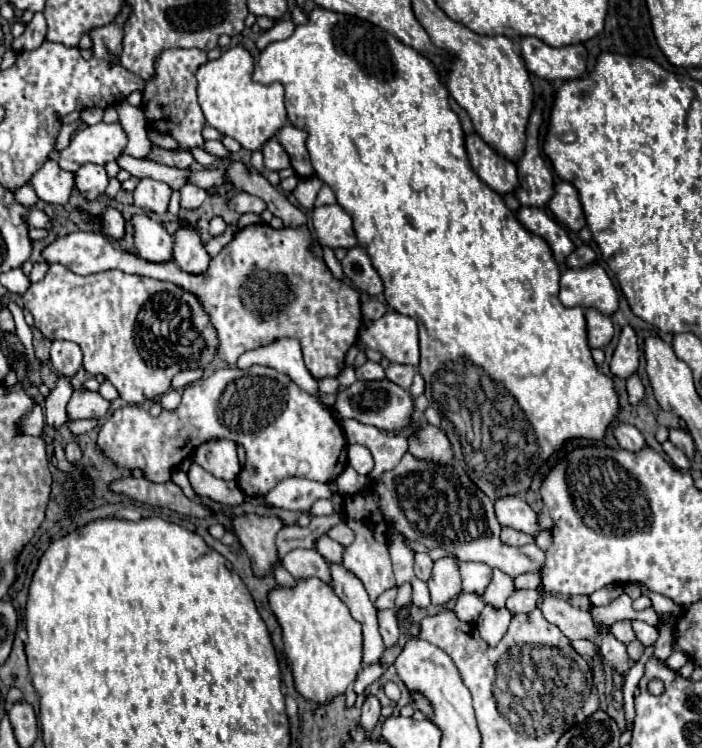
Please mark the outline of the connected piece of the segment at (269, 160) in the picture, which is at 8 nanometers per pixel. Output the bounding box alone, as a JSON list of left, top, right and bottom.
[263,139,289,171]

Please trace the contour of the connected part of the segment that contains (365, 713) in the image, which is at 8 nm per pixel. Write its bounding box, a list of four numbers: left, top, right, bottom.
[361,695,381,731]

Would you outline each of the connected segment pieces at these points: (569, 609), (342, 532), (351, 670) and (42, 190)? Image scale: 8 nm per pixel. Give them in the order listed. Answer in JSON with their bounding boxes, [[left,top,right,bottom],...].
[[541,595,595,641],[325,521,353,545],[269,577,363,703],[31,159,75,205]]

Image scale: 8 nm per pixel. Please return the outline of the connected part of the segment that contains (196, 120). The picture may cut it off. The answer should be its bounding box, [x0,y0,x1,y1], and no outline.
[143,49,207,151]

